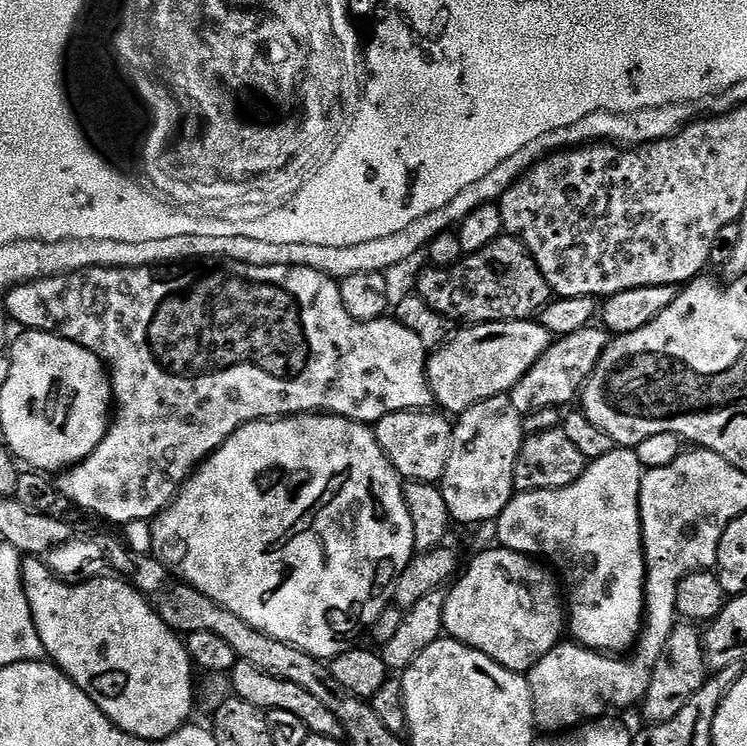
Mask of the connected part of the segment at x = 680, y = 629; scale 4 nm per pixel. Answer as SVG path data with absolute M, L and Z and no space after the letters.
M677 623L666 642L664 656L654 666L648 692L642 701L645 721L648 724L661 724L673 720L682 711L682 706L686 706L686 702L690 702L690 698L702 690L709 675L701 629L695 623Z

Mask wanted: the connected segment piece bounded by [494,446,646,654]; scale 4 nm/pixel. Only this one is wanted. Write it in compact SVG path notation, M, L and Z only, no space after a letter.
M618 446L606 454L606 458L591 461L582 478L570 486L558 490L516 492L494 522L499 547L547 562L558 573L563 587L572 588L566 592L567 631L572 631L571 639L575 643L596 652L627 653L639 641L644 626L646 566L640 525L640 483L645 471L638 462L636 451Z

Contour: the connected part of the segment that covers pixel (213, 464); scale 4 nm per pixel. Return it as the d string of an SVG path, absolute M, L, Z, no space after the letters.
M305 412L299 416L282 416L274 420L255 420L241 426L192 473L176 499L156 517L151 528L151 551L179 580L194 586L199 592L206 594L206 598L214 598L218 606L230 610L230 614L238 614L242 622L254 626L259 632L293 644L306 654L325 662L331 662L338 654L350 651L359 641L356 639L371 629L378 614L390 607L394 600L396 580L406 570L416 552L414 522L410 522L410 510L406 510L402 478L386 458L375 431L367 424L323 412Z

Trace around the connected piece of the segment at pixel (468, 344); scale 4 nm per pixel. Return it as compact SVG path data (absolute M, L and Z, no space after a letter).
M535 319L499 320L464 326L459 330L457 336L455 333L428 357L428 385L432 399L448 414L459 414L478 402L511 393L526 370L546 354L554 339Z

